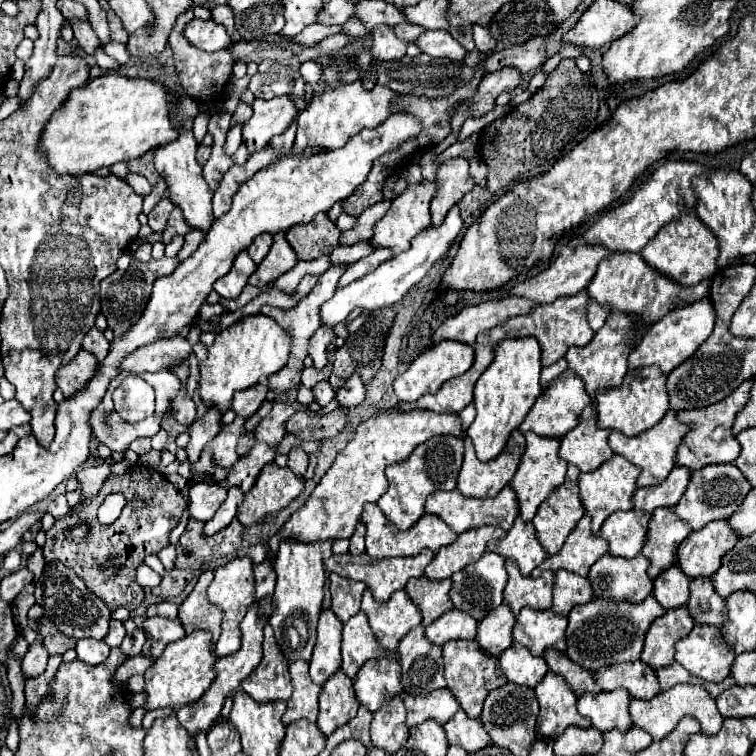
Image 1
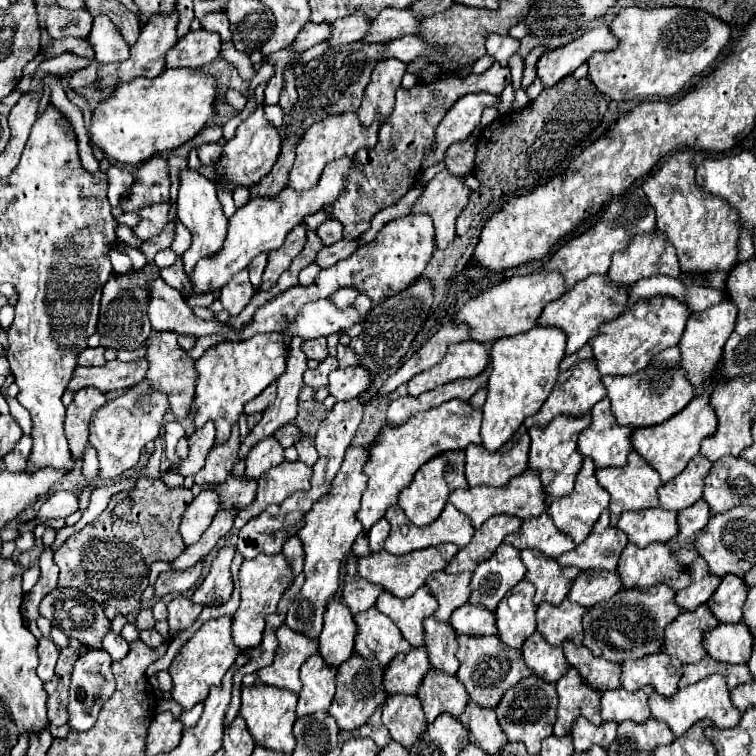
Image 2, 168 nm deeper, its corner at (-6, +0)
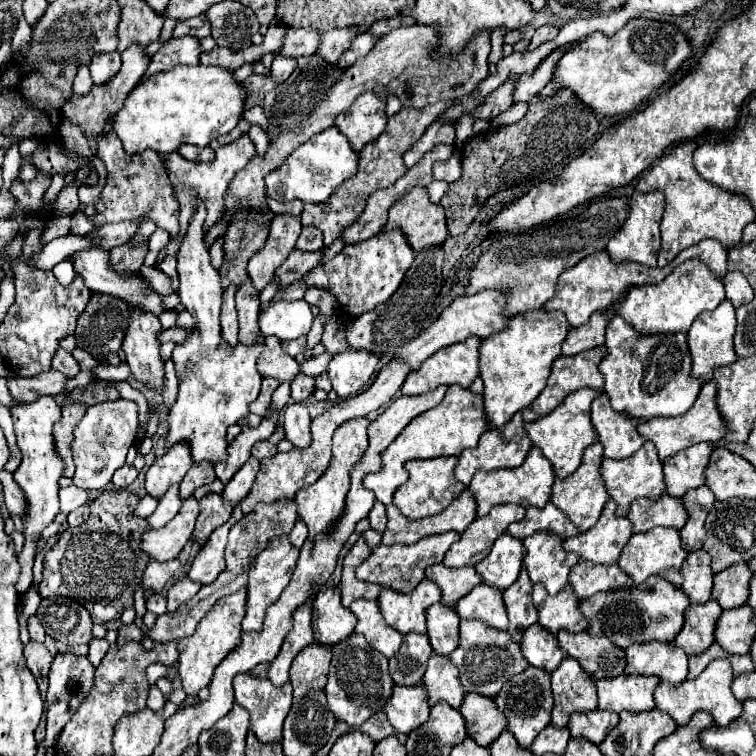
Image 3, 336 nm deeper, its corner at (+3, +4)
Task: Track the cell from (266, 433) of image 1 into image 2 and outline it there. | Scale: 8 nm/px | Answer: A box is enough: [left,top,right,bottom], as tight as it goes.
[246,436,284,480]

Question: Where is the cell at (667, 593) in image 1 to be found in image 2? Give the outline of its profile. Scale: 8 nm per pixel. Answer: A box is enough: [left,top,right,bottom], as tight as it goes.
[676,558,720,610]

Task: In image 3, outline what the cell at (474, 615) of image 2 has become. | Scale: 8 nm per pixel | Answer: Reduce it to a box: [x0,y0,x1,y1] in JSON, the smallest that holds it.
[457,584,507,630]

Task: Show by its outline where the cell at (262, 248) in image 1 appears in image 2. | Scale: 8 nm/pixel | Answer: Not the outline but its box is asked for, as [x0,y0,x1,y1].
[248,252,268,290]

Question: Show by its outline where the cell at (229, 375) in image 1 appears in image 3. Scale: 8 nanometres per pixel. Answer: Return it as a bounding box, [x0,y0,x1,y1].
[165,204,265,464]

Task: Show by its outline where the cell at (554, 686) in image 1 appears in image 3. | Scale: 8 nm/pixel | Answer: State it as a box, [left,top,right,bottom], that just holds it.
[551,658,597,728]

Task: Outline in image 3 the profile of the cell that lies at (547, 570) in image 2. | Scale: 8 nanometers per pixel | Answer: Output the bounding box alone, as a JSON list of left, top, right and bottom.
[523,532,579,596]

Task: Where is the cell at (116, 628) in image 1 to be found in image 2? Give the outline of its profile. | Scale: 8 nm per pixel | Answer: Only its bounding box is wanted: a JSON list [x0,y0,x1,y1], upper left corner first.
[102,632,128,660]

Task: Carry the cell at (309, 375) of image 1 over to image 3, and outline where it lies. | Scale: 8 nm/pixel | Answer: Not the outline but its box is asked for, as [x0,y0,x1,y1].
[291,374,315,402]

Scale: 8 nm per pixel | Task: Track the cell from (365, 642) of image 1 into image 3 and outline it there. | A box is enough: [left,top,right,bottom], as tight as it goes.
[349,600,403,658]

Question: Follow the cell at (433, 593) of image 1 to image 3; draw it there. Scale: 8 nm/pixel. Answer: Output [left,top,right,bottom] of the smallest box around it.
[425,564,481,606]

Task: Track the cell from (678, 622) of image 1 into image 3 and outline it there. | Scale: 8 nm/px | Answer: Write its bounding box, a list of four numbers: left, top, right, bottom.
[675,600,721,656]

